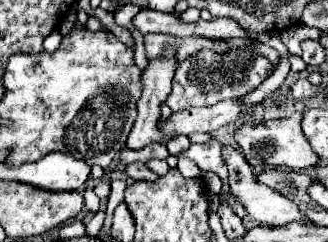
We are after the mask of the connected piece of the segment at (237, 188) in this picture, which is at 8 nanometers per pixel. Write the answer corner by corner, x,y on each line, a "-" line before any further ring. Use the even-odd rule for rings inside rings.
224,147
224,153
222,155
228,161
228,171
230,171
228,185
230,185
230,193
244,205
244,209
248,211
248,215
254,221
258,221
260,225
286,225
290,221
302,221
302,219
306,219
290,199
286,199
280,193
276,193
274,189
258,183
256,175
252,173
252,167
246,163
244,155
238,149

